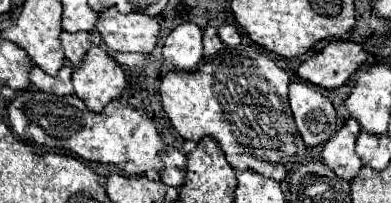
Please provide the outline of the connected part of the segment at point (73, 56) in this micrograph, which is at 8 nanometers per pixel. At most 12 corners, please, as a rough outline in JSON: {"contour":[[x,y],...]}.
{"contour":[[62,32],[60,44],[70,62],[102,42],[94,32]]}

